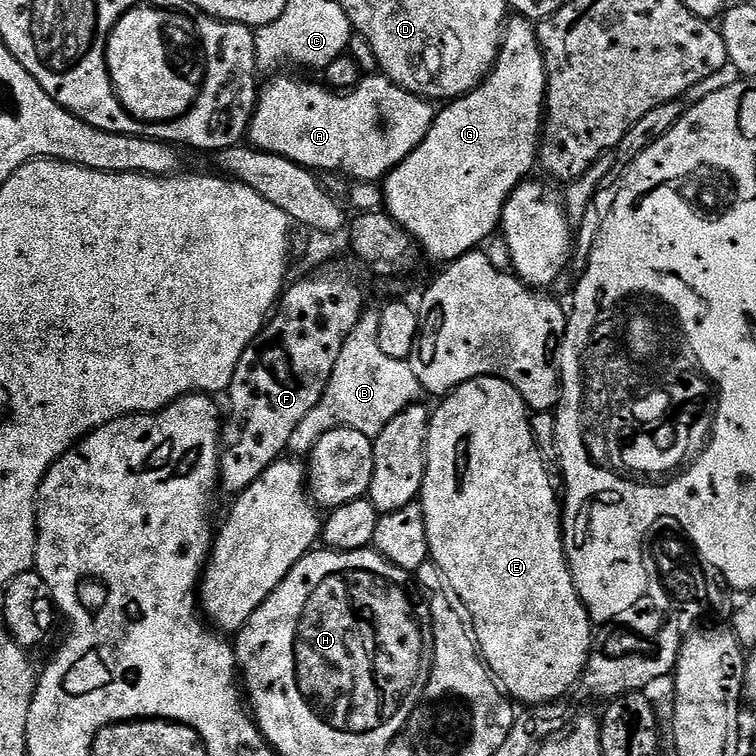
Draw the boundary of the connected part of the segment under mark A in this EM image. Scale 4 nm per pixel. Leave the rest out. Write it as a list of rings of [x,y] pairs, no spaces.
[[[288,74],[273,75],[269,79],[272,81],[259,89],[247,139],[251,147],[290,158],[290,162],[311,168],[317,174],[341,172],[344,176],[353,176],[351,179],[356,182],[383,181],[421,144],[432,125],[433,105],[414,92],[402,90],[402,86],[383,74],[365,75],[357,88],[343,94],[332,91],[320,82],[307,84],[304,80],[284,75]]]

